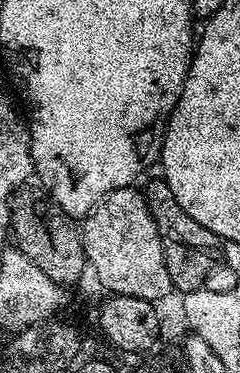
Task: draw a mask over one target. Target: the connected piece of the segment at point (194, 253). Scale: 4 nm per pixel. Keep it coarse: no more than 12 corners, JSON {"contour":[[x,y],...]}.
{"contour":[[164,179],[144,185],[179,294],[205,286],[224,242]]}

